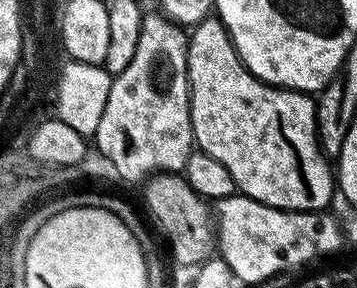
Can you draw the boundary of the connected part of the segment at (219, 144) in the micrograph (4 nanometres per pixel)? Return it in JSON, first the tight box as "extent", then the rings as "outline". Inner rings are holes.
{"extent":[188,17,338,211],"outline":[[[219,17],[195,24],[188,35],[188,93],[192,96],[195,146],[230,169],[239,194],[283,211],[324,211],[338,191],[334,167],[320,150],[316,136],[316,101],[311,94],[263,83],[240,60]]]}

